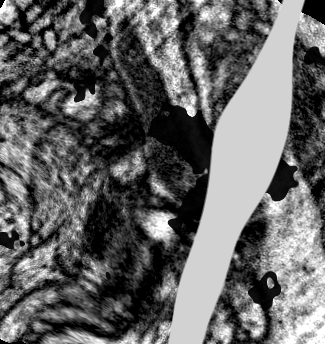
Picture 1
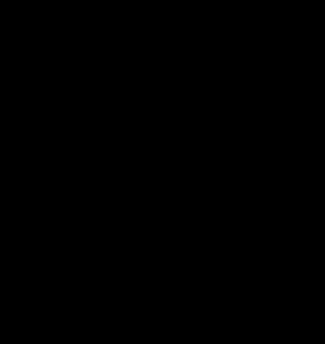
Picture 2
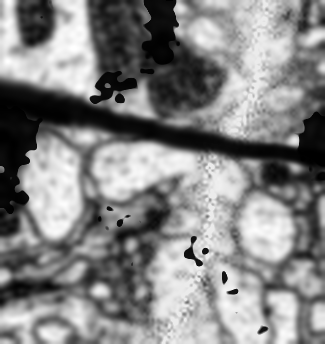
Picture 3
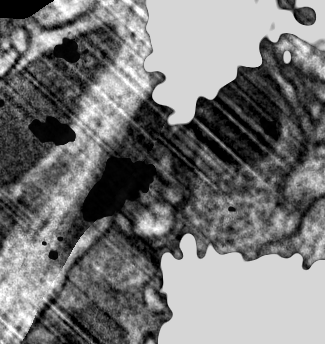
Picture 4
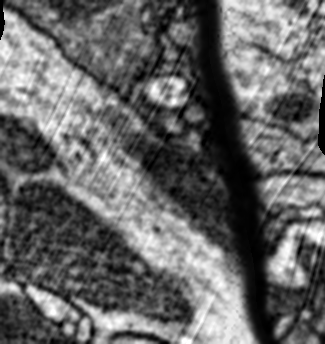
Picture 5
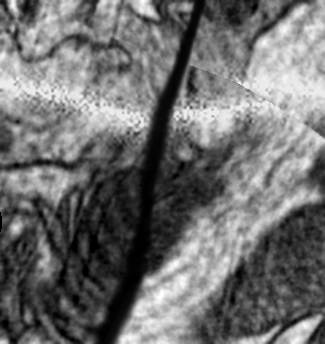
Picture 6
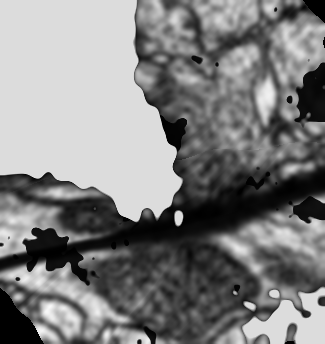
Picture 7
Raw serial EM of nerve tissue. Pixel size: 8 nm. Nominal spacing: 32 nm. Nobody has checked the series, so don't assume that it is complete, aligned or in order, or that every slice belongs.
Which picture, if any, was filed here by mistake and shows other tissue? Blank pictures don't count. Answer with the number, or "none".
3

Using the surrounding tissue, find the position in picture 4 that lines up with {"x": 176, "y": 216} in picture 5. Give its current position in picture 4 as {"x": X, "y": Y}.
{"x": 116, "y": 132}

